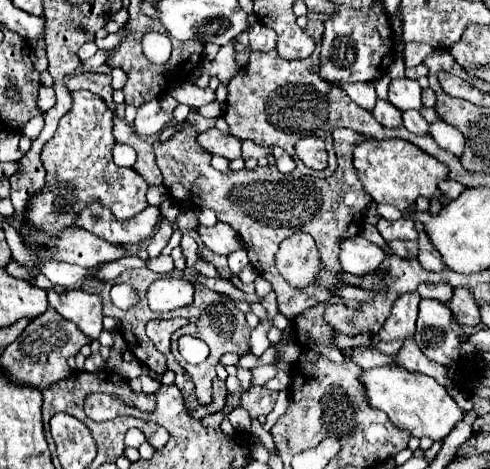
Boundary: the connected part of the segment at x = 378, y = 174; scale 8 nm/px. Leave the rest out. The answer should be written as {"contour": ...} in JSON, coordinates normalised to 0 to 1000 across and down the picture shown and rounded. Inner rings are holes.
{"contour":[[[755,294],[722,316],[722,358],[735,371],[743,405],[759,418],[763,431],[800,435],[824,456],[837,439],[849,435],[853,418],[865,418],[873,426],[910,422],[894,392],[914,384],[914,354],[890,341],[886,333],[869,328],[841,303],[824,303],[812,294],[808,299]]]}

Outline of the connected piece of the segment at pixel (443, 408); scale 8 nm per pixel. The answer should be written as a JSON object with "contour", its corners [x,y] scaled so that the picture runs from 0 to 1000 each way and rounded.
{"contour":[[[759,785],[759,789],[743,789],[735,810],[751,832],[755,866],[788,878],[800,904],[808,904],[820,917],[833,917],[849,934],[873,930],[886,942],[906,938],[914,921],[931,913],[931,904],[947,896],[947,887],[955,883],[914,840],[910,823],[894,819],[882,802],[869,797],[833,793],[824,785]]]}

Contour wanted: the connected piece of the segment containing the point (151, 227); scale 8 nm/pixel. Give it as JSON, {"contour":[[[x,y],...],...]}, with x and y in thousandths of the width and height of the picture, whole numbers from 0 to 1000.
{"contour":[[[184,435],[163,452],[155,478],[229,520],[290,520],[318,499],[327,469],[322,439],[298,439],[282,461],[241,473],[220,443]]]}

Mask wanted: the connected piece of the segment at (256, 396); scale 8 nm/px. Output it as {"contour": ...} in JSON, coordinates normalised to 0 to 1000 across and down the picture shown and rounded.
{"contour":[[[514,823],[510,832],[502,832],[490,844],[490,866],[502,870],[514,891],[551,883],[559,861],[563,861],[563,836],[539,827],[539,823]]]}

